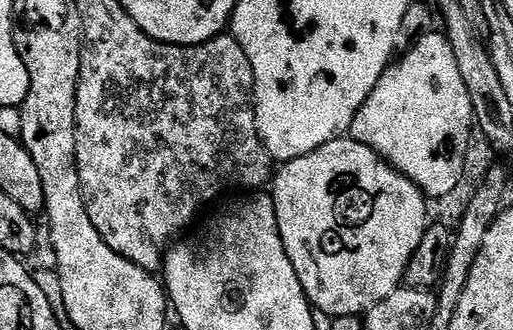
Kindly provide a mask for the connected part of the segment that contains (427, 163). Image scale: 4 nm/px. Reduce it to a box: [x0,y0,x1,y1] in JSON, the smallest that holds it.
[348,33,474,200]

